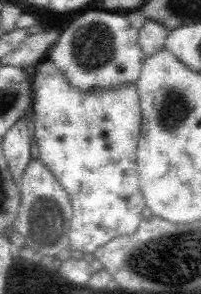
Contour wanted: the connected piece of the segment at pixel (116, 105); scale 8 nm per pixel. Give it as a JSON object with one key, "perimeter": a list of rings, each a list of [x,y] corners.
{"perimeter":[[[43,60],[35,78],[31,79],[34,102],[31,117],[35,121],[35,136],[40,161],[67,191],[72,204],[67,251],[94,254],[99,246],[115,236],[133,234],[141,224],[141,212],[146,202],[140,189],[136,152],[140,136],[142,110],[135,83],[123,83],[102,91],[81,91],[73,87],[63,71]]]}

